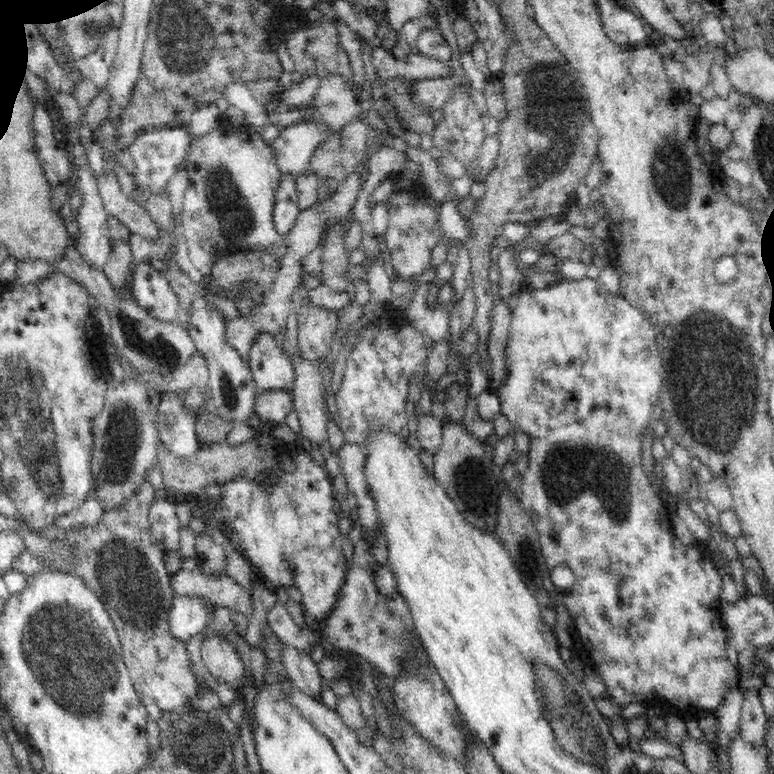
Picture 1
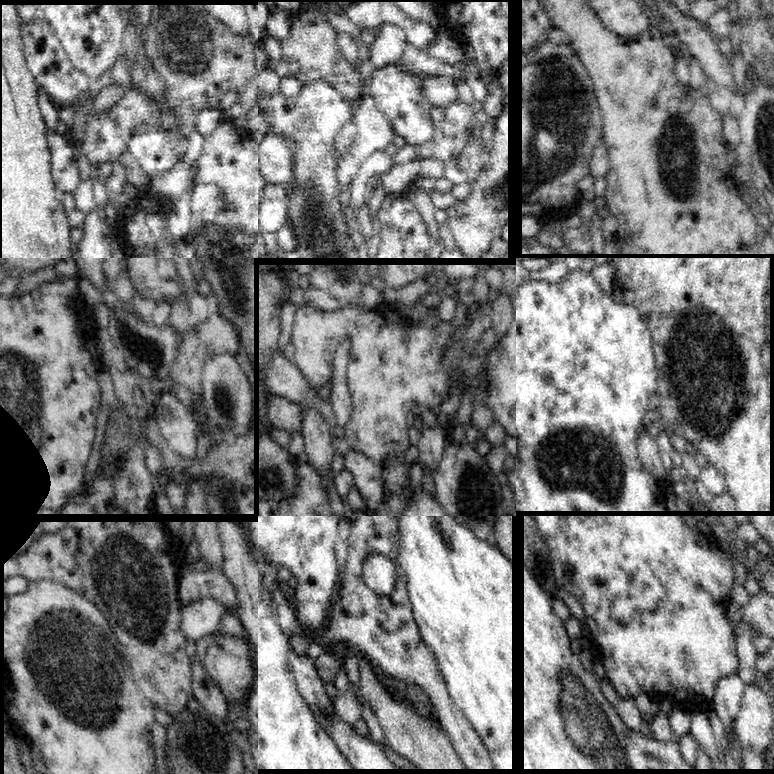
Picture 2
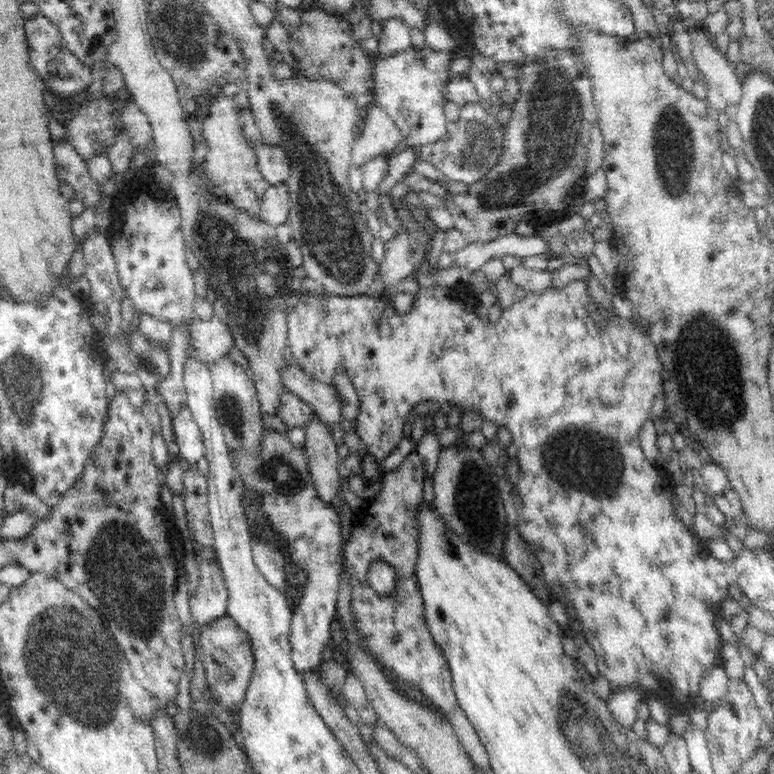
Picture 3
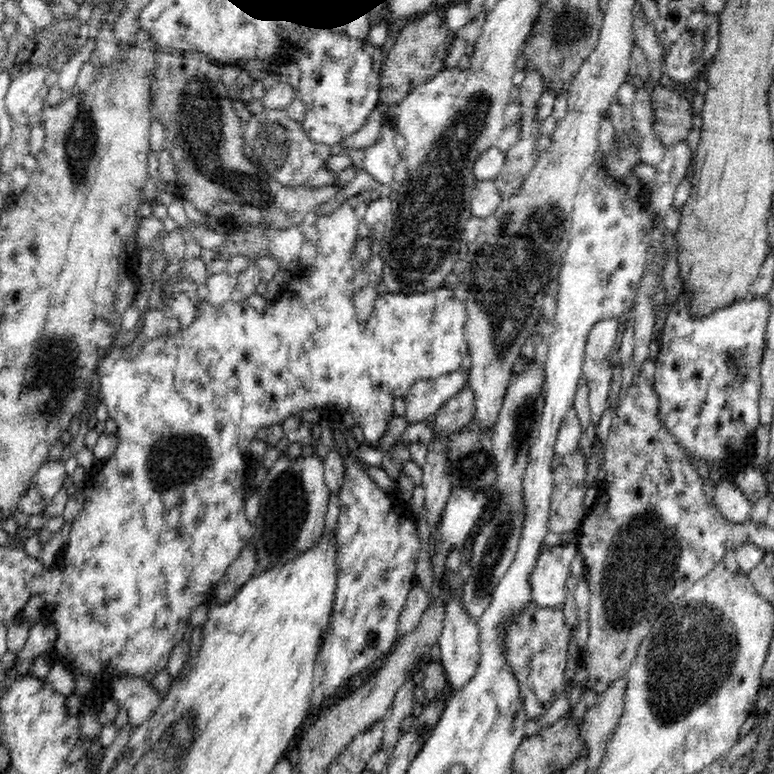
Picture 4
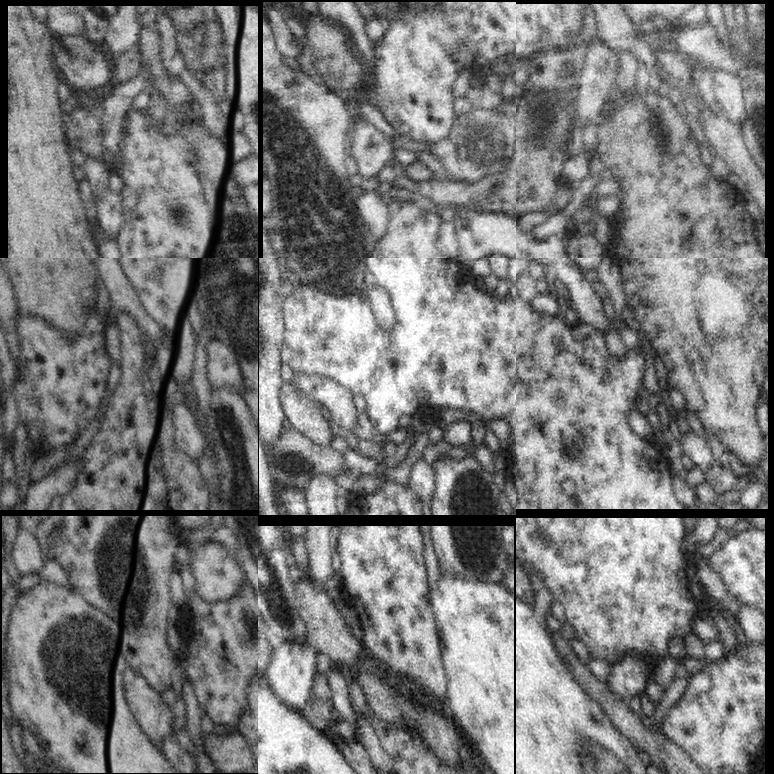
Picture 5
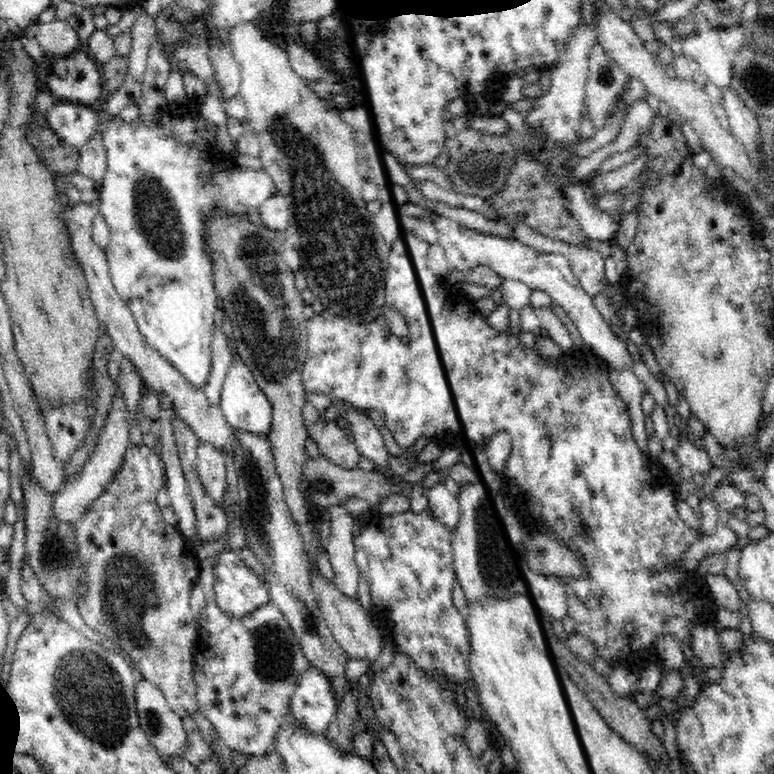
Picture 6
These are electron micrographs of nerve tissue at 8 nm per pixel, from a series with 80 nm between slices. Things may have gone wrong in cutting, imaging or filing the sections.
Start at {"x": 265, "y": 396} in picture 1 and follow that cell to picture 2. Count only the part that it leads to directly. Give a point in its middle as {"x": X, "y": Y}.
{"x": 284, "y": 413}

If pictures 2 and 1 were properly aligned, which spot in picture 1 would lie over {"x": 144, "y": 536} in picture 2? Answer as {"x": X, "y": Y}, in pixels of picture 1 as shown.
{"x": 141, "y": 531}

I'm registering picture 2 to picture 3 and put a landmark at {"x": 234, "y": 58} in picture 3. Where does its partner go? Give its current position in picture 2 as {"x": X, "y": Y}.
{"x": 236, "y": 62}

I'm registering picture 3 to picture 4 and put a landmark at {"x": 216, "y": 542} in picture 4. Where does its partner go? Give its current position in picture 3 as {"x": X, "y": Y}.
{"x": 546, "y": 539}

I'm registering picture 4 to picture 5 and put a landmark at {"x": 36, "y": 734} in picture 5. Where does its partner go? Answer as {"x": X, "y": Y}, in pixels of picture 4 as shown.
{"x": 740, "y": 725}

